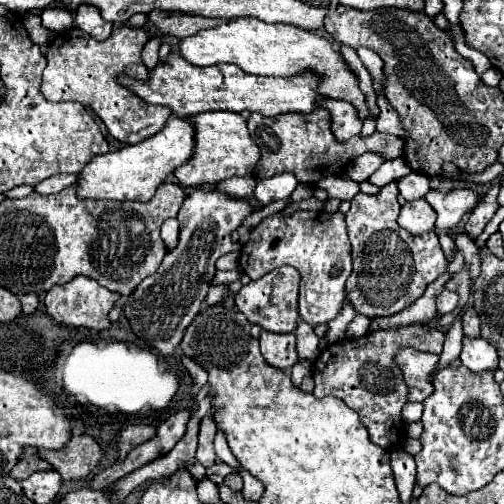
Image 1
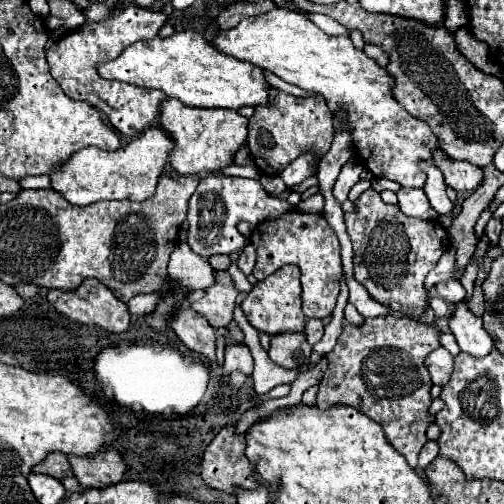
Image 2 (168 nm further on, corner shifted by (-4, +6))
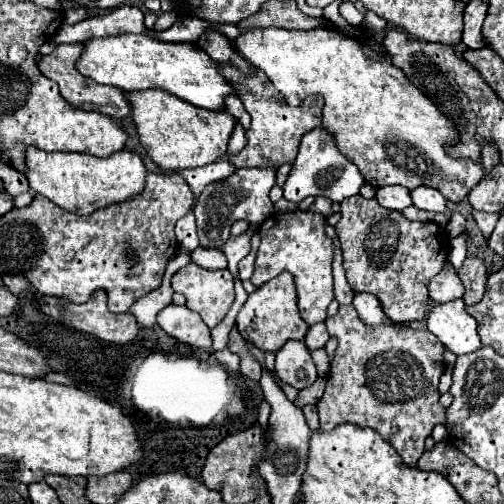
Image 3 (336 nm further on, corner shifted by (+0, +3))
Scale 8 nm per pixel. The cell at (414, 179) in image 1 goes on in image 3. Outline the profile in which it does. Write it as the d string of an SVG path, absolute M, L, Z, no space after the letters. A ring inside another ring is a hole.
M269 27L269 29L249 29L249 31L243 31L243 35L239 35L235 39L235 47L237 51L247 59L251 61L255 67L263 69L267 73L267 77L271 79L271 83L275 85L275 89L285 97L285 101L291 105L291 107L297 107L307 95L321 95L325 99L325 107L323 107L323 125L325 129L335 137L335 143L339 147L339 151L349 159L353 161L361 175L365 177L365 181L373 187L383 187L383 185L403 185L407 189L415 189L419 185L429 185L433 189L439 189L443 193L445 199L453 201L453 203L459 203L481 179L483 179L483 165L477 163L477 161L471 161L471 159L455 159L451 155L445 153L445 145L457 145L459 143L459 135L457 135L457 129L453 127L453 123L433 105L433 101L429 97L423 95L421 89L417 89L413 83L409 83L409 79L405 77L405 73L399 69L399 67L393 67L391 61L375 61L371 57L367 57L363 51L361 51L361 45L357 41L353 41L351 37L345 37L341 31L335 31L335 29L317 29L317 31L287 31L287 29L277 29L277 27Z

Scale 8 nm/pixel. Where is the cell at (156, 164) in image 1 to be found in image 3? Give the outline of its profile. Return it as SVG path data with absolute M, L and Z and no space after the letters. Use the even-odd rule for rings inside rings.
M31 147L25 151L25 165L27 165L25 177L29 179L29 187L37 195L43 195L55 205L63 207L65 211L71 211L77 215L89 215L101 207L107 207L111 203L121 203L121 201L131 199L133 195L139 195L145 187L145 175L147 175L141 157L131 151L119 151L113 157L99 159L99 157L91 157L85 153L47 153L37 147L35 149Z

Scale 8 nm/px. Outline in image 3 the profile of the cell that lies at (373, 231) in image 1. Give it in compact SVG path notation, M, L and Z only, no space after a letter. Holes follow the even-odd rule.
M353 195L341 203L339 223L335 225L343 249L343 267L355 293L373 293L383 313L395 323L425 319L429 281L443 269L449 255L449 239L437 223L409 221L399 211L385 209L377 199Z

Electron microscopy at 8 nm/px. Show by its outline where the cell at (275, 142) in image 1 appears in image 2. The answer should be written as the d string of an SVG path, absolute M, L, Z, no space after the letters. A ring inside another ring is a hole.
M269 90L269 106L257 106L253 118L249 120L249 150L253 154L255 166L267 176L277 176L289 162L305 152L313 152L317 158L325 156L331 148L333 124L331 110L323 96L295 98L291 94Z

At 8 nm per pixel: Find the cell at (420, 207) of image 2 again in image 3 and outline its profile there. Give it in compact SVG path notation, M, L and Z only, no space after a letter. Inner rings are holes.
M389 185L389 187L381 187L377 189L375 195L377 203L385 209L395 209L395 211L403 211L405 207L411 205L411 195L409 189L401 187L401 185Z

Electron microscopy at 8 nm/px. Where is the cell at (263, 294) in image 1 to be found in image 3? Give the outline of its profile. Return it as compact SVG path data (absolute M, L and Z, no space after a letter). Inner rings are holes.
M281 273L275 279L267 281L265 285L261 285L259 289L255 289L245 305L239 311L237 317L237 327L239 333L253 343L257 349L261 349L263 353L271 351L277 353L281 345L285 345L287 341L295 339L295 341L303 341L305 333L309 329L309 325L301 319L299 309L297 309L297 297L295 297L295 283L293 283L293 275L291 273Z

